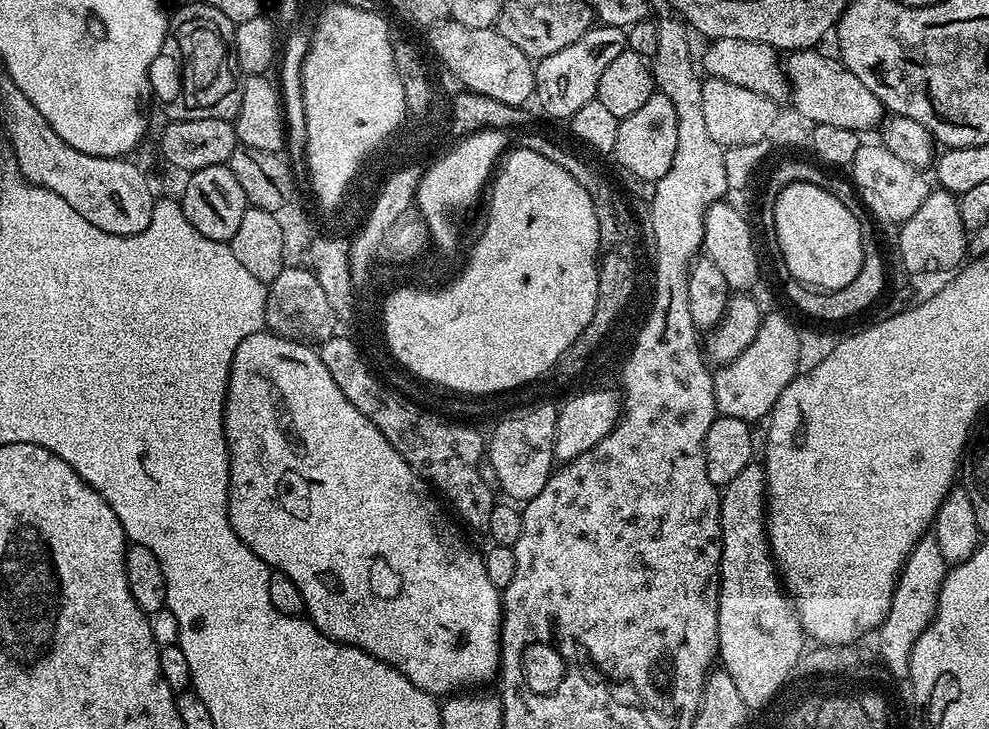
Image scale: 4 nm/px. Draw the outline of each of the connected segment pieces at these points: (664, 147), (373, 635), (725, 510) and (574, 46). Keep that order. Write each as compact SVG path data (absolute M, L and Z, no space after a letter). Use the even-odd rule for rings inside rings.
M657 91L634 114L623 117L618 126L618 142L614 159L632 176L655 182L670 171L674 150L678 146L678 114L674 102Z
M265 330L250 334L250 338L241 342L234 354L228 379L228 402L224 409L224 429L228 435L230 458L228 517L230 526L234 526L234 534L238 534L238 538L242 538L242 542L246 542L246 546L250 546L250 550L254 550L254 554L258 554L258 558L262 558L269 568L286 574L286 578L298 586L307 619L322 635L331 636L339 644L352 644L366 654L391 664L423 692L444 698L481 685L478 683L491 676L493 679L500 670L502 592L486 575L483 555L479 551L476 553L464 541L460 533L461 525L440 509L441 501L434 495L433 489L404 461L402 454L398 454L398 450L386 442L378 426L374 426L374 422L370 422L370 418L366 418L366 414L358 411L354 402L350 402L350 398L338 390L338 382L330 378L330 370L322 366L319 351L307 346L312 347L299 339L284 339L273 331Z
M753 462L746 466L746 470L742 470L742 474L738 474L734 478L734 482L723 485L720 494L720 521L722 522L722 558L720 559L720 601L718 602L718 660L723 671L730 674L730 678L734 678L734 686L738 686L738 694L742 694L742 702L745 709L760 708L763 704L768 704L780 692L780 687L787 685L789 679L786 676L788 670L792 666L792 662L797 656L801 656L806 652L806 637L804 635L804 627L800 624L800 617L789 597L784 591L783 583L780 579L779 572L776 571L776 561L772 558L772 550L768 546L768 529L766 527L766 485L764 483L764 465L760 462Z
M600 24L589 28L578 42L570 42L570 46L558 50L558 54L550 54L535 65L536 90L535 99L540 99L544 112L556 120L571 121L572 115L586 102L596 98L598 81L606 71L606 66L618 58L618 54L626 51L626 32L623 28L615 28L609 24Z

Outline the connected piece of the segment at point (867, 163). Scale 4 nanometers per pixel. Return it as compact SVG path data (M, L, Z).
M879 142L861 143L858 154L854 154L854 162L850 165L851 172L865 206L884 224L899 226L914 218L918 206L926 202L930 191L928 180L924 177L927 175L921 169L902 162L902 158L890 154L890 150L886 150Z

